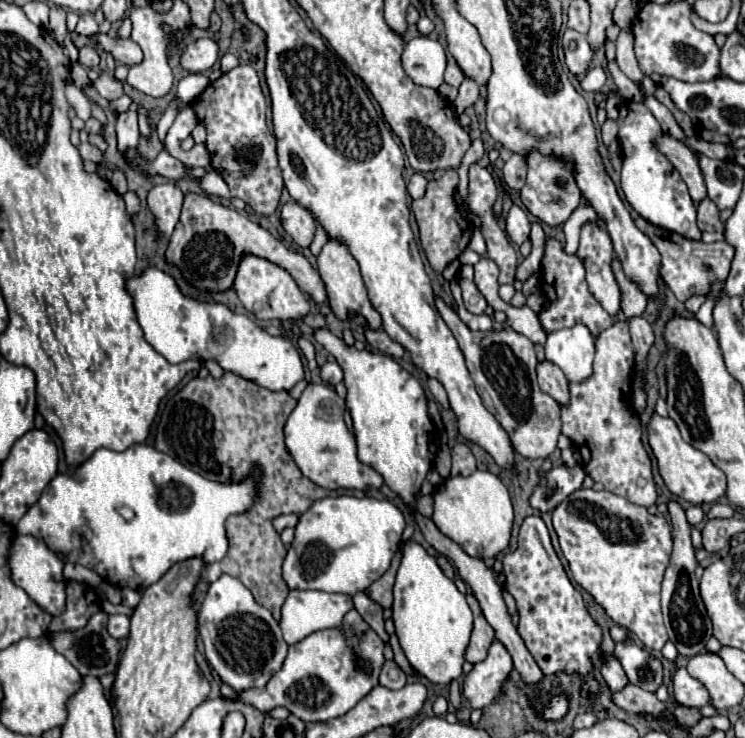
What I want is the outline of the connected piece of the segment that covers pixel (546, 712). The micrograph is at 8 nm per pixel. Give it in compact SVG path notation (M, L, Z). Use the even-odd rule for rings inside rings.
M553 697L549 701L549 705L547 705L547 709L543 709L543 717L557 721L557 719L561 719L567 713L567 709L569 709L567 697Z

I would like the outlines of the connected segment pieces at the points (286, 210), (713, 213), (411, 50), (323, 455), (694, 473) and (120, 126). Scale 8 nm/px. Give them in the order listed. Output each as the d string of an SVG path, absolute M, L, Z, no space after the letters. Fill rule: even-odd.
M285 203L281 207L281 223L287 235L301 247L309 247L315 237L315 219L313 215L299 203Z
M705 197L697 205L697 225L701 231L723 231L723 221L719 219L719 209L715 207L715 203L709 197Z
M415 37L405 45L403 67L415 85L439 89L445 71L445 49L429 37Z
M309 383L285 425L287 449L301 473L323 489L379 489L383 485L383 477L357 459L355 437L349 433L343 413L345 401L335 393L333 387Z
M657 413L653 415L651 423L649 423L649 445L657 457L659 463L659 473L667 485L667 489L693 503L693 505L703 505L703 503L715 503L721 495L725 495L725 473L721 469L717 469L715 465L711 465L709 457L699 453L697 449L693 449L691 445L687 445L681 439L681 433L675 425L675 421L671 421L669 417L659 417Z
M125 111L117 115L117 143L119 153L125 153L127 147L135 147L139 143L139 129L137 129L137 113Z

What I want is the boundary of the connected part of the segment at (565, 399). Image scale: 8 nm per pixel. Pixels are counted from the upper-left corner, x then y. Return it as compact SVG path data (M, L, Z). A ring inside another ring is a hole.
M549 361L539 363L537 377L543 393L551 395L559 405L569 403L569 381L563 377L563 371L557 365L551 365Z

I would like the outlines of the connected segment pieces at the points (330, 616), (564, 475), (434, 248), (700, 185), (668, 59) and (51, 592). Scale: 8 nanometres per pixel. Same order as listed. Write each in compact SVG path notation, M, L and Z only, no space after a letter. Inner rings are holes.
M289 591L283 611L281 611L281 631L289 645L301 641L303 637L319 631L339 625L343 621L345 613L353 607L353 601L349 595L337 595L337 593L323 593L323 591Z
M581 465L575 467L553 467L549 473L545 473L531 495L531 507L537 511L553 511L555 505L559 505L565 497L569 497L573 491L581 487L585 479L585 471Z
M453 169L445 171L439 179L431 179L427 185L427 193L413 201L411 209L419 225L419 235L421 235L421 247L429 259L429 265L435 271L443 271L453 259L457 259L463 249L467 247L467 241L471 237L471 223L461 217L457 211L457 205L453 201L453 193L457 189L457 173Z
M671 135L657 137L655 147L679 171L681 179L685 181L685 185L689 189L691 199L695 203L699 203L705 197L705 183L703 183L703 175L701 175L701 169L699 169L699 163L697 163L697 157L693 155L693 151L689 147L685 147L681 141L673 139Z
M647 1L639 13L635 23L631 25L631 33L635 37L635 55L639 61L639 69L645 75L667 75L681 81L711 81L719 77L719 47L713 37L695 29L689 19L691 7L687 1L669 1L665 5L657 5Z
M17 535L13 541L13 547L11 547L9 565L11 565L13 581L19 587L23 587L33 601L37 601L51 615L63 613L65 585L67 585L67 579L63 577L63 563L59 561L59 557L55 557L55 553L51 553L47 549L47 545L43 545L43 541L39 541L37 537L31 537L31 535Z

